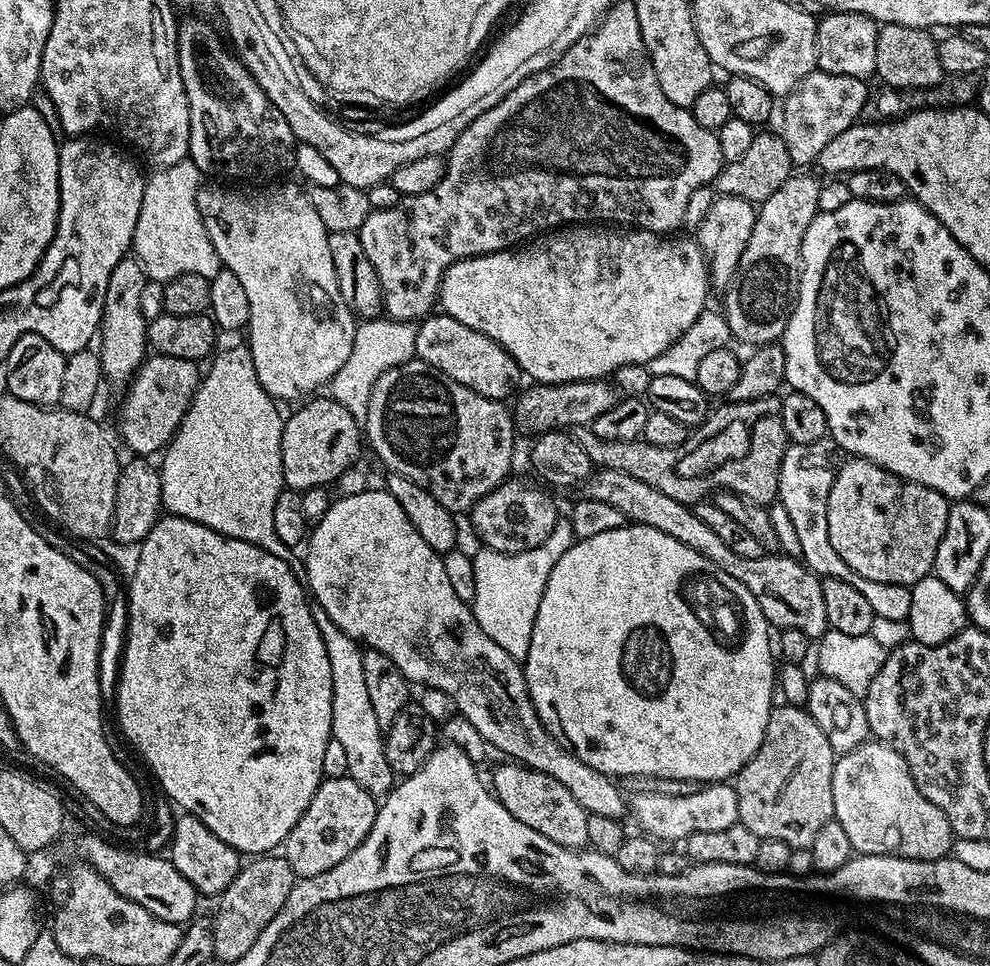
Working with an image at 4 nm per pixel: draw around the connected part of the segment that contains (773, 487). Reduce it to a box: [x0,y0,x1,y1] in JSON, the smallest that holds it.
[570,395,790,506]

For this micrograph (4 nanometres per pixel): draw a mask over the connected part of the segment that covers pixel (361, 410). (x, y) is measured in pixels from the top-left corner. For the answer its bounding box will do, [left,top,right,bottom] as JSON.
[330,318,418,424]

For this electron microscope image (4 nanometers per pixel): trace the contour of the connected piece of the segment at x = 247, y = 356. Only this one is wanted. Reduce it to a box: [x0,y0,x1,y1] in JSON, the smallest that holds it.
[158,346,290,560]

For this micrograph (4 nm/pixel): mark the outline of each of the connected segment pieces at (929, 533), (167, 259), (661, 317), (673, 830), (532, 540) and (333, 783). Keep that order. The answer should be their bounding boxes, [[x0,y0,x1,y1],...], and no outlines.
[[826,456,950,584],[132,158,222,282],[438,226,710,384],[630,782,739,842],[470,478,558,554],[282,775,377,877]]

